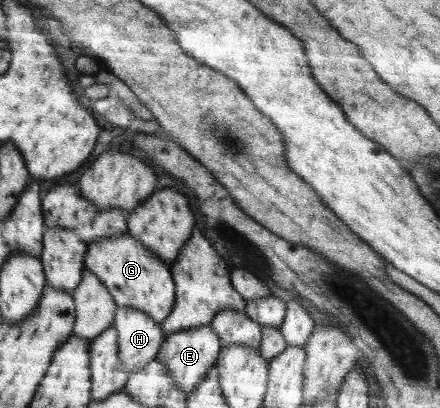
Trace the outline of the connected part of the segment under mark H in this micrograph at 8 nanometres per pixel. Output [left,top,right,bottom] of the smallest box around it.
[113,307,165,376]

